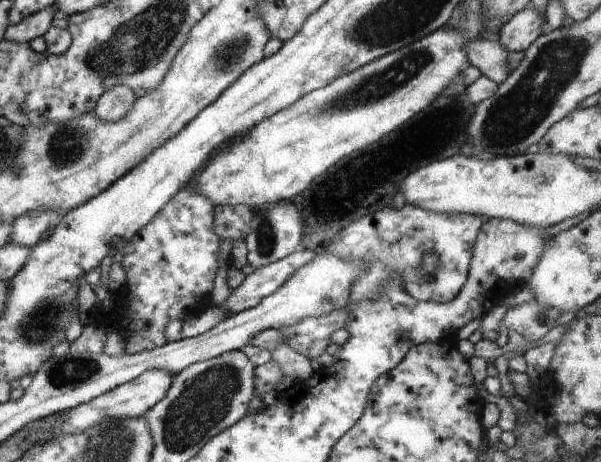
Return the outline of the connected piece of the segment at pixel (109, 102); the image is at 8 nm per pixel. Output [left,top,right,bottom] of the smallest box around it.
[93,85,137,121]

